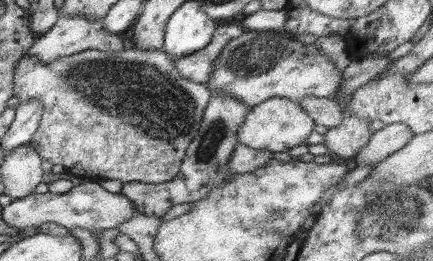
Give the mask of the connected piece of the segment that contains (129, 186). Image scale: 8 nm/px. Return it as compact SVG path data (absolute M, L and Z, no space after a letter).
M245 31L237 38L232 38L221 49L219 56L213 61L212 75L206 82L206 87L210 89L210 98L203 118L200 122L198 134L193 142L187 147L180 171L174 180L162 182L161 184L147 184L145 182L126 182L123 183L120 193L128 198L138 210L139 214L147 216L163 216L175 204L192 204L194 201L201 201L208 195L213 187L224 185L234 176L234 172L228 170L228 162L233 154L238 142L238 128L243 124L245 117L249 114L250 108L258 106L270 98L286 98L292 102L299 103L302 98L307 96L317 96L319 98L331 98L335 96L335 102L341 106L344 119L339 126L329 129L324 134L323 144L332 152L334 159L339 161L353 161L358 150L369 140L369 125L373 120L368 118L355 118L350 110L350 98L340 94L342 72L328 60L318 49L316 43L304 44L297 39L297 35L277 31Z

